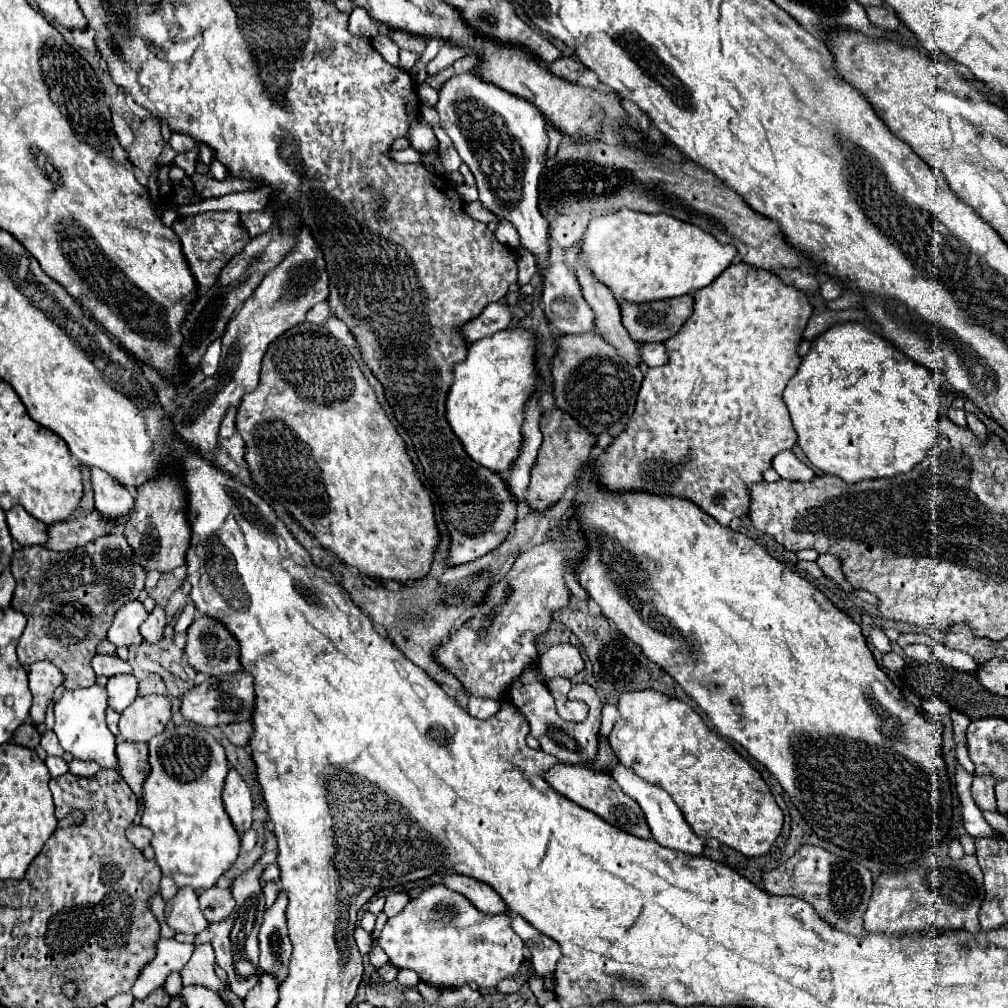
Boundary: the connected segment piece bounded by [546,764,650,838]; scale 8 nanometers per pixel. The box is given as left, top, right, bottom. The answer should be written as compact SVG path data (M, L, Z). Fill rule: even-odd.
M556 764L546 772L546 782L562 796L566 796L568 800L572 800L574 804L592 810L594 814L598 814L600 818L604 818L606 822L610 822L612 826L628 832L628 834L636 834L638 838L650 838L650 830L648 824L644 820L644 814L640 810L640 806L636 802L630 800L630 796L626 796L620 786L612 780L610 774L606 772L594 772L588 770L584 766L570 766L570 764Z

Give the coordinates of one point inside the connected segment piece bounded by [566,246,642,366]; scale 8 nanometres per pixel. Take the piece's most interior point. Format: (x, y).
(607, 309)

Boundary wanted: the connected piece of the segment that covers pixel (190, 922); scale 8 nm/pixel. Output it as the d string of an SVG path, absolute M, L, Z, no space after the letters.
M180 888L180 892L166 904L166 922L170 928L182 934L200 934L206 930L208 922L192 888Z

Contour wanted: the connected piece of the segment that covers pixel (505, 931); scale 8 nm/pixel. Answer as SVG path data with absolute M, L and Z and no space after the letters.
M436 884L422 890L420 896L410 900L400 914L388 918L386 926L380 932L378 944L388 954L390 964L394 964L396 968L414 970L422 982L428 982L436 988L460 988L468 980L474 980L482 988L494 988L504 976L516 972L524 960L524 942L510 928L510 918L506 914L482 914L474 908L474 904L468 898L446 888L444 884Z

